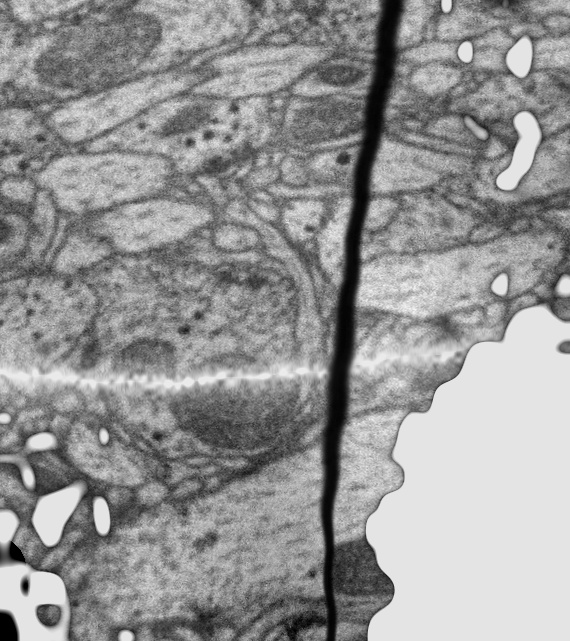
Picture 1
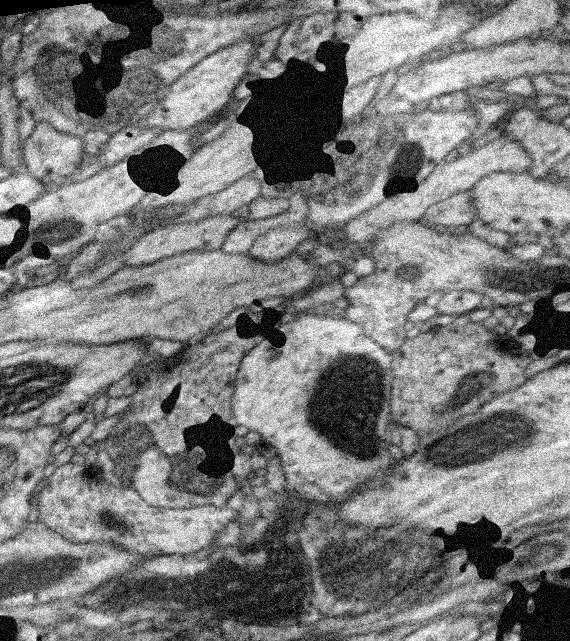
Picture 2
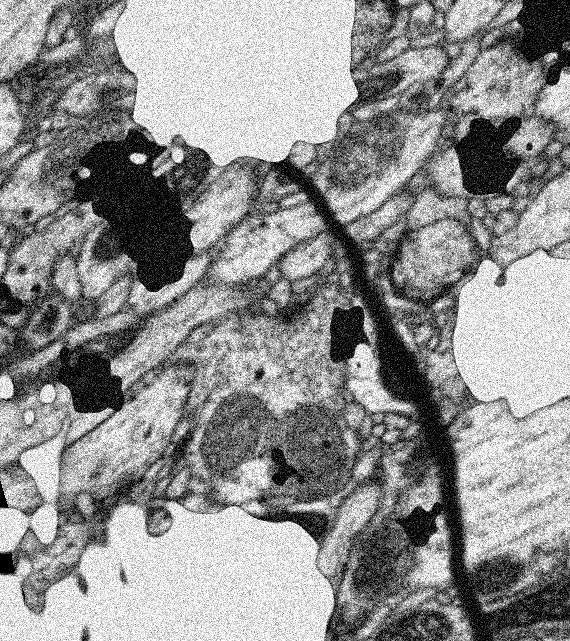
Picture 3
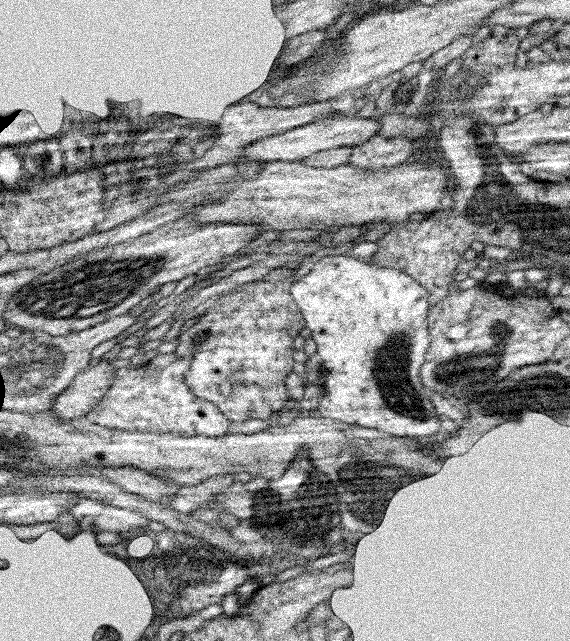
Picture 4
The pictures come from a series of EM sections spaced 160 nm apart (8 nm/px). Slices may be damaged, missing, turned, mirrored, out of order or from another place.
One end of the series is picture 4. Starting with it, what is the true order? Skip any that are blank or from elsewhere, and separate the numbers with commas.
4, 2, 3, 1

